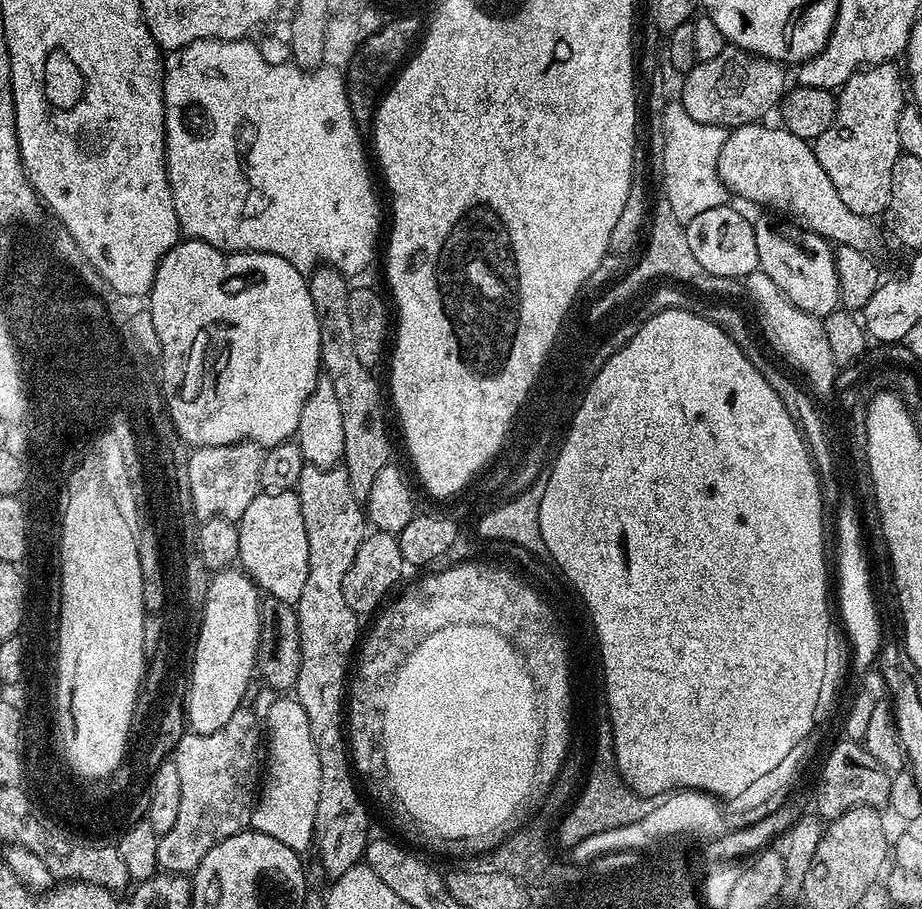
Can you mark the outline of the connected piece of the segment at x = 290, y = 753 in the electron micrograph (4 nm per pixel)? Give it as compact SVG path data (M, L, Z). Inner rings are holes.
M295 698L274 701L268 708L268 724L266 720L266 775L262 780L262 791L252 810L251 827L257 832L270 834L291 849L306 851L314 842L318 806L312 801L315 801L321 786L322 770L306 710ZM287 800L308 800L308 804L284 804Z

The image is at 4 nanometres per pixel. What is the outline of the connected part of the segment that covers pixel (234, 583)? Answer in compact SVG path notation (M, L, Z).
M225 570L211 577L204 603L208 618L196 652L192 654L187 688L190 718L186 724L191 731L210 734L214 730L222 730L222 726L226 726L226 722L245 703L248 683L252 676L254 680L258 668L262 631L260 599L260 589L243 570Z

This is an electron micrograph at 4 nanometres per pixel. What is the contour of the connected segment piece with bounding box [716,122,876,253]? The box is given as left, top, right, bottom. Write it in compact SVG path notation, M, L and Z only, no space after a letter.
M764 122L743 124L727 133L716 168L721 184L733 197L741 196L752 204L777 208L780 212L792 211L807 231L824 237L833 245L846 245L867 253L876 242L873 223L849 210L842 198L838 198L834 182L830 182L818 162L815 147L790 134L783 126L767 128L766 125Z

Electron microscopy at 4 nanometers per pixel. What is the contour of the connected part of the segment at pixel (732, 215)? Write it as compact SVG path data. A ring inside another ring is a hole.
M731 206L708 209L686 226L686 240L698 263L710 274L745 278L759 269L758 242L754 242L754 224Z

